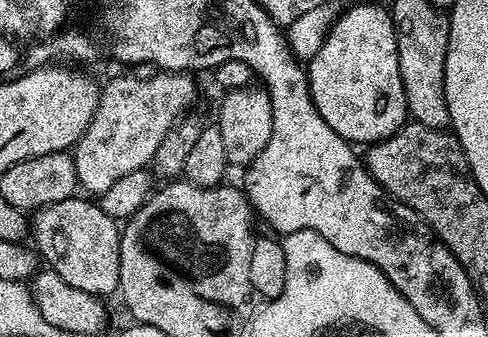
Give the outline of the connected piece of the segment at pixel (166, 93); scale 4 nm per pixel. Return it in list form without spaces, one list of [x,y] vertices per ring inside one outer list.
[[[156,71],[153,77],[116,77],[101,88],[94,119],[74,146],[76,183],[85,194],[104,193],[122,175],[130,175],[130,171],[151,162],[158,143],[166,139],[166,131],[191,110],[188,108],[196,97],[195,79],[180,72],[184,71]]]

